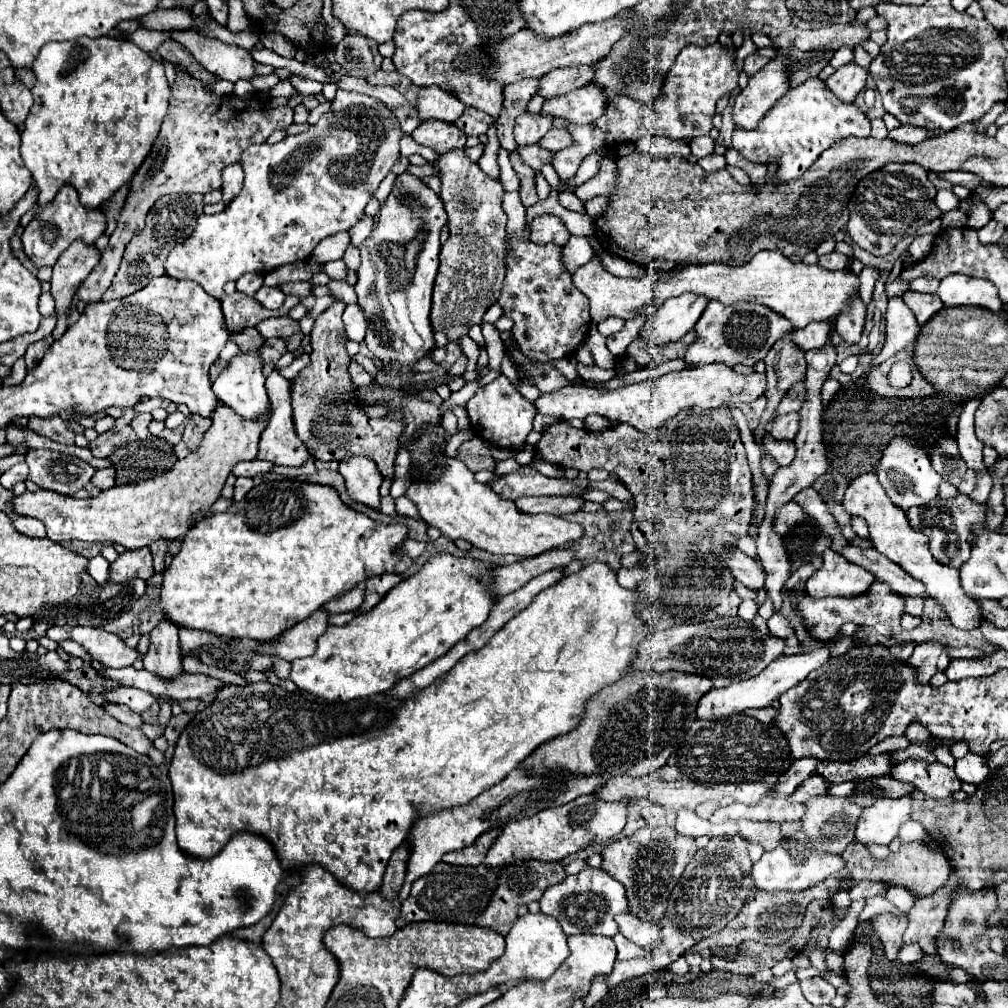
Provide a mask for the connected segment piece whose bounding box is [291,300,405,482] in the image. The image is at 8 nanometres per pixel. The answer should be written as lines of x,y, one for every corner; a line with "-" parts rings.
335,300
335,304
325,310
311,332
311,362
305,366
297,378
291,380
291,408
295,434
307,446
309,454
317,460
345,460
349,456
365,456
373,460
383,474
383,478
395,480
395,456
399,438
405,430
399,420
369,418
365,406
361,406
359,396
355,394
355,384
347,372
349,354
345,350
347,334
341,320
345,304

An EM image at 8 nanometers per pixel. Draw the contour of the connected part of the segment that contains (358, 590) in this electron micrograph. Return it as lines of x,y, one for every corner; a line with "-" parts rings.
361,581
352,590
323,606
329,615
353,611
360,607
364,598
366,581

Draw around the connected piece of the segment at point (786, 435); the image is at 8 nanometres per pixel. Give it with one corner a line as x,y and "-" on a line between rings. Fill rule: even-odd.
791,412
785,416
777,416
773,422
769,422
763,428
763,436
765,438
777,438
777,440
793,440
797,434
799,426
799,414

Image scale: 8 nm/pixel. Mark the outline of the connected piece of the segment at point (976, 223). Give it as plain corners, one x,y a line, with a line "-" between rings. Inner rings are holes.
969,194
967,198
965,198
967,202
969,202
969,220
967,220
967,228
971,228
971,230
979,230
979,228
983,228
989,220
991,220
991,210
989,210
989,206
981,200
981,196
977,196
977,194

